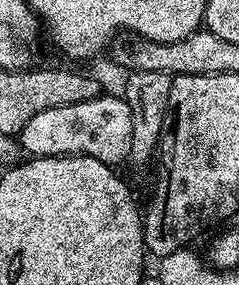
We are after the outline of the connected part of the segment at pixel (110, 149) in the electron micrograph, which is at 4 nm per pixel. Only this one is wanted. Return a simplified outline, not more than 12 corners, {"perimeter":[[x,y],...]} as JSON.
{"perimeter":[[101,93],[26,121],[32,157],[130,153],[130,105]]}

